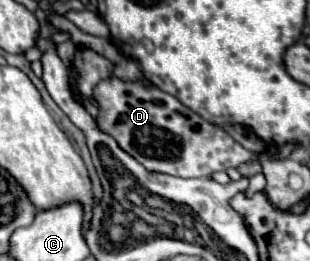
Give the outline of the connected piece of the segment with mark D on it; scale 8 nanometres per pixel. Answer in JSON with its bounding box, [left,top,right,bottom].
[93,75,259,179]

